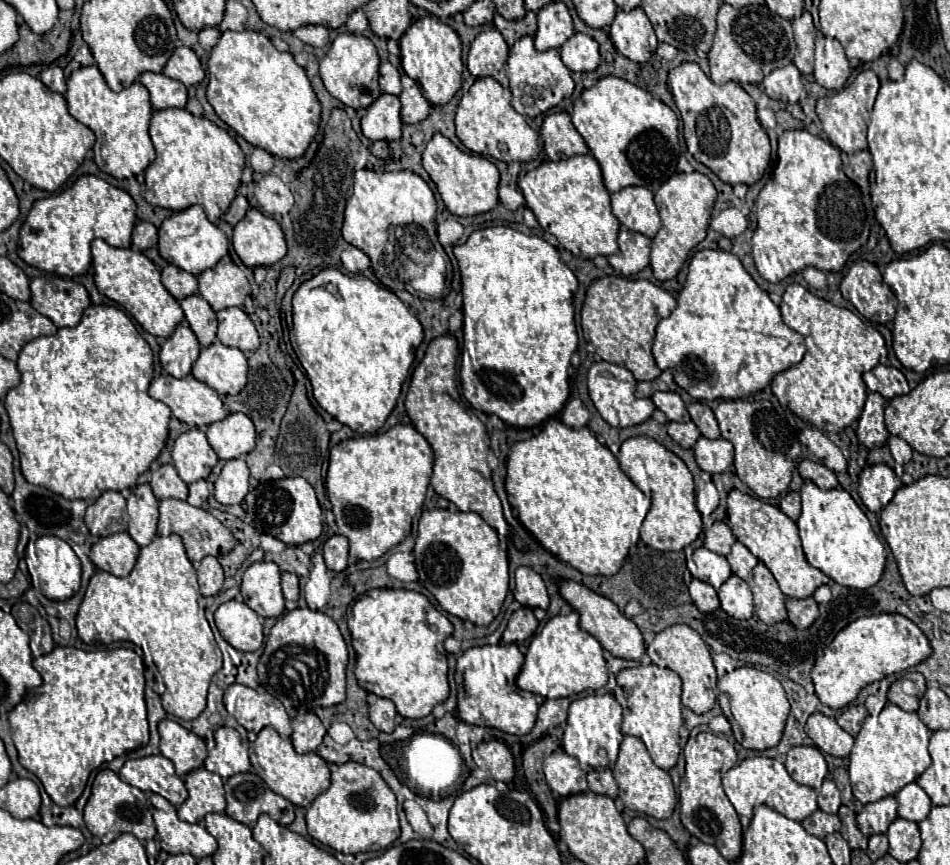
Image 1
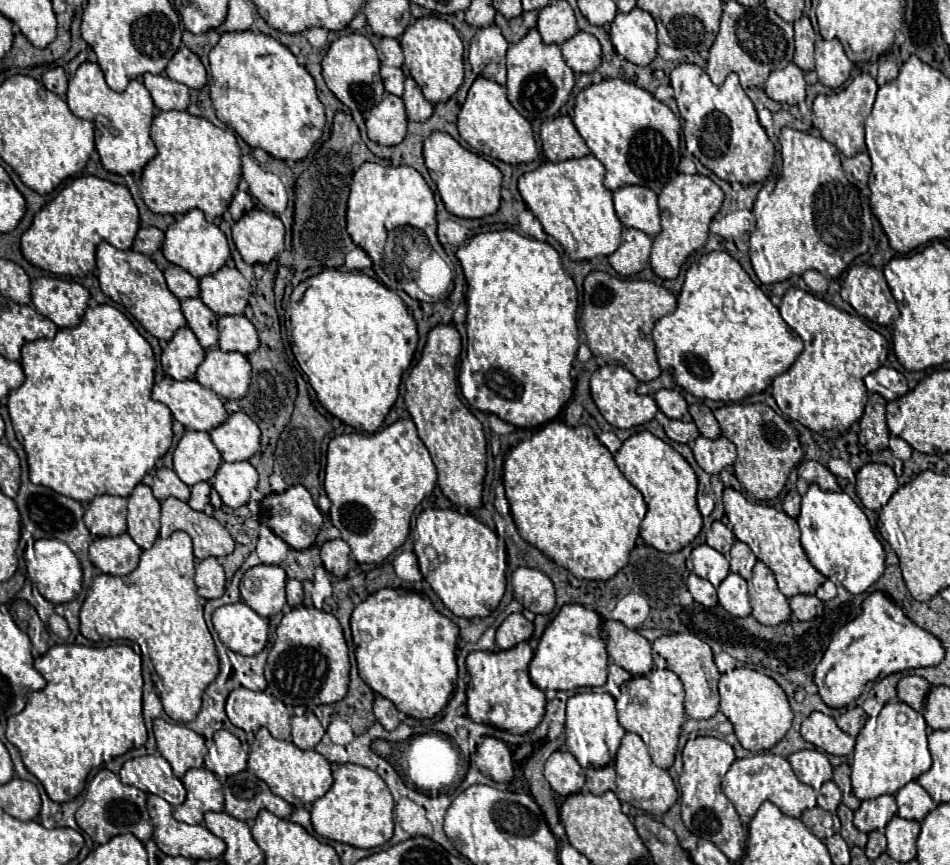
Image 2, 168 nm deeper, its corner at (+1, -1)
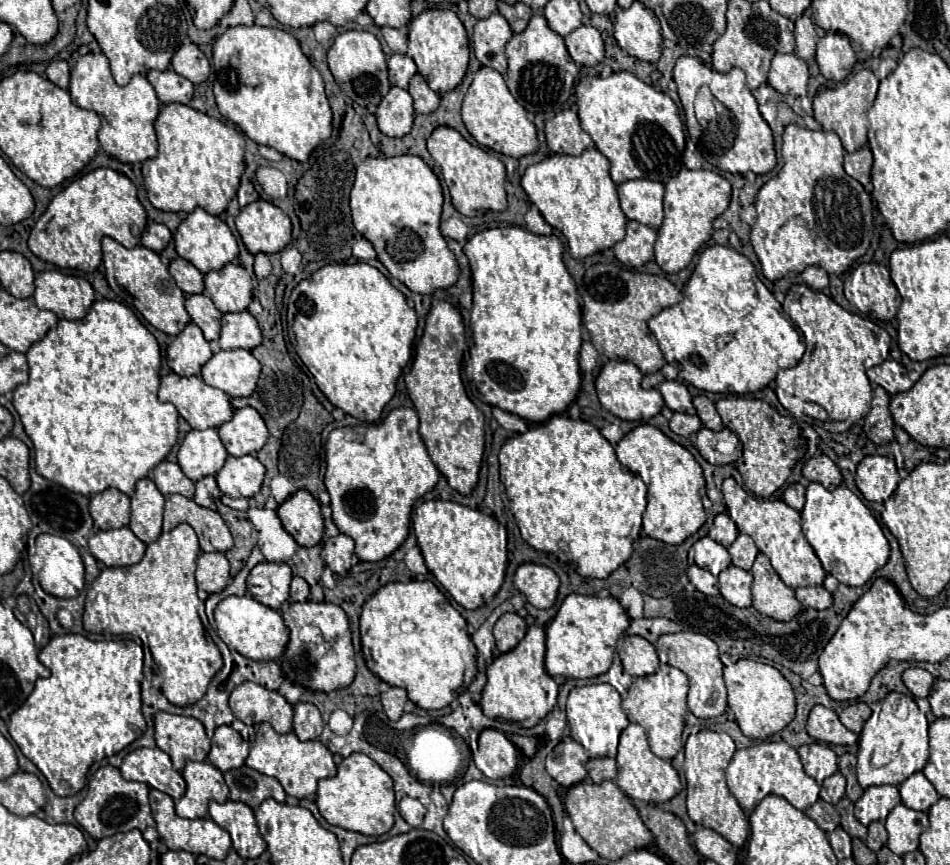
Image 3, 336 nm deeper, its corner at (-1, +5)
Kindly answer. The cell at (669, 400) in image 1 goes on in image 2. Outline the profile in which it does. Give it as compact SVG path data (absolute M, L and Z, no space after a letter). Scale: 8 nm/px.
M661 389L655 393L655 403L659 409L669 417L669 419L679 419L679 421L691 421L691 415L687 411L687 403L681 393L673 389Z

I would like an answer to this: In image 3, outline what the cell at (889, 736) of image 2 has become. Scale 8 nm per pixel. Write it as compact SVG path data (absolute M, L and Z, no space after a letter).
M891 691L885 699L872 706L872 713L859 741L859 753L857 753L857 779L863 789L871 785L901 785L909 775L921 771L929 759L929 722L923 713L919 711L913 697Z

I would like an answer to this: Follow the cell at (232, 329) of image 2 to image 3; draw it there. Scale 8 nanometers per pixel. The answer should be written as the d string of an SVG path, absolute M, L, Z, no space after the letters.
M249 311L225 313L221 319L221 349L253 349L261 343L261 329Z

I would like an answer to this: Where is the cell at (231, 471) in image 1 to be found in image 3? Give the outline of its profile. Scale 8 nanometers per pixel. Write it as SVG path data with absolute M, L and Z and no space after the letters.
M227 457L223 469L217 473L217 485L227 497L251 499L259 493L265 477L263 463L253 457Z

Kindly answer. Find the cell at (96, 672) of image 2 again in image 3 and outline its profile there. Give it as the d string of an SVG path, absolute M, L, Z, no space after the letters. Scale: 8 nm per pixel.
M65 633L51 637L41 649L39 661L51 671L51 677L35 681L33 693L11 715L9 735L39 767L53 793L67 797L85 787L87 771L95 761L113 757L145 733L147 725L141 715L143 649L129 639L91 641Z

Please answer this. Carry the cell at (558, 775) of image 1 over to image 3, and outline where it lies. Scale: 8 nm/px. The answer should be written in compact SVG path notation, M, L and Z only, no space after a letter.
M567 737L547 755L545 769L559 785L571 787L587 777L587 769L585 769L587 759L589 757L583 745Z

